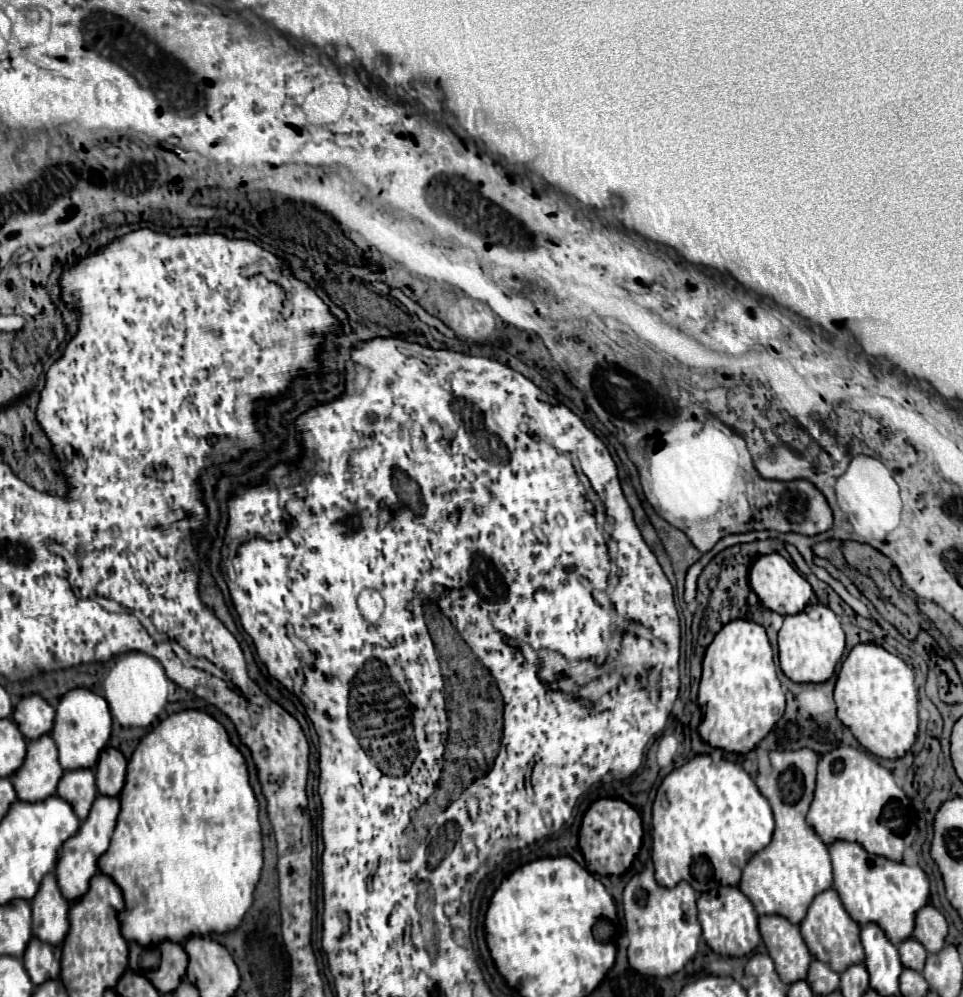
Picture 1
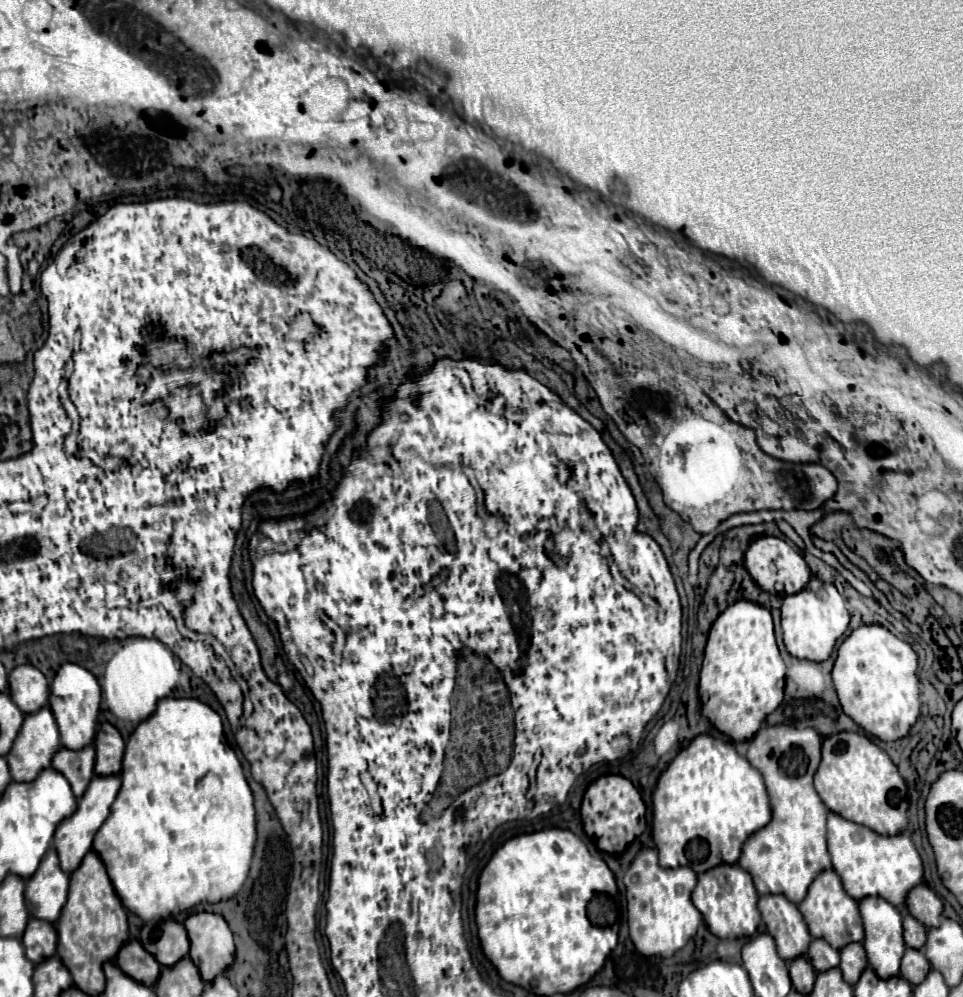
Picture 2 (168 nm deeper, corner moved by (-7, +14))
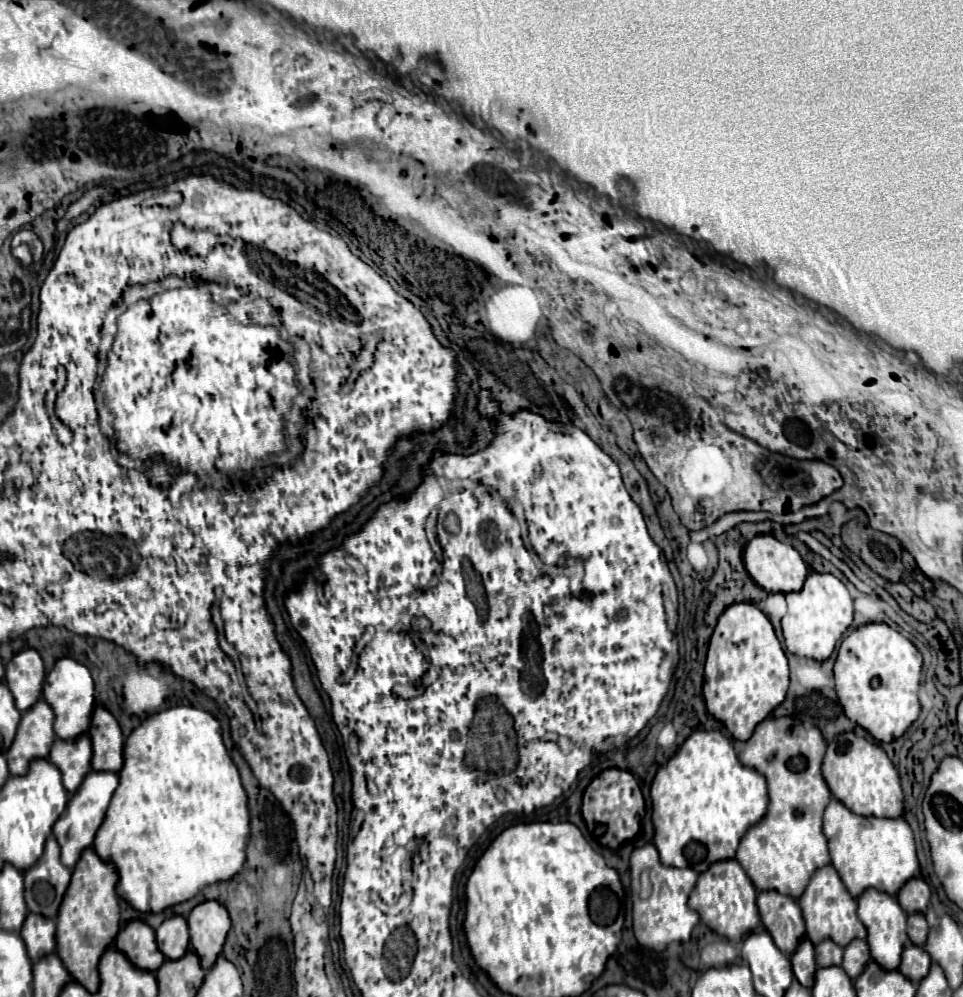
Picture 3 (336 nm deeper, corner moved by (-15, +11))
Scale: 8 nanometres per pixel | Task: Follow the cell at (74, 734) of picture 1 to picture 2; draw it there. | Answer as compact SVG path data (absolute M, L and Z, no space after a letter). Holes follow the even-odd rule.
M64 664L56 678L52 680L52 696L50 696L50 708L56 716L58 728L60 728L60 742L64 748L80 750L94 742L96 738L96 726L100 716L100 702L102 702L102 688L92 672L78 664Z

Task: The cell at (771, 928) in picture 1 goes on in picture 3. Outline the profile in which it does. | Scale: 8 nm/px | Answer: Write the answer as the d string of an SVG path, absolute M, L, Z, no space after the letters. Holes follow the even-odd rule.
M762 891L758 893L756 905L776 947L786 955L792 955L800 939L804 939L804 919L796 899L780 895L778 891Z

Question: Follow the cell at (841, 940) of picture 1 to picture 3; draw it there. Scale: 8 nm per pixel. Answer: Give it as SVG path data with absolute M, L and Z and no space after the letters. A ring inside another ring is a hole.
M824 865L816 869L808 881L808 887L798 899L798 905L804 915L804 925L806 925L806 937L816 945L824 939L832 939L840 947L846 947L852 939L862 939L866 937L866 927L860 923L856 915L856 899L848 893L844 887L840 875L832 865Z

